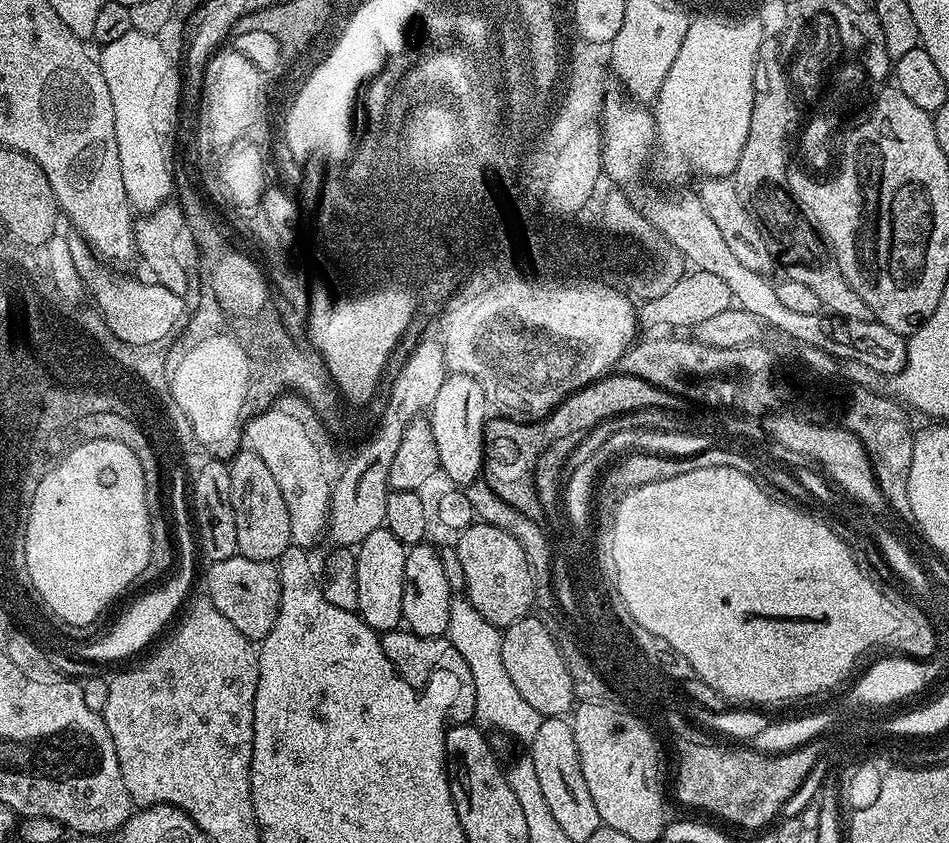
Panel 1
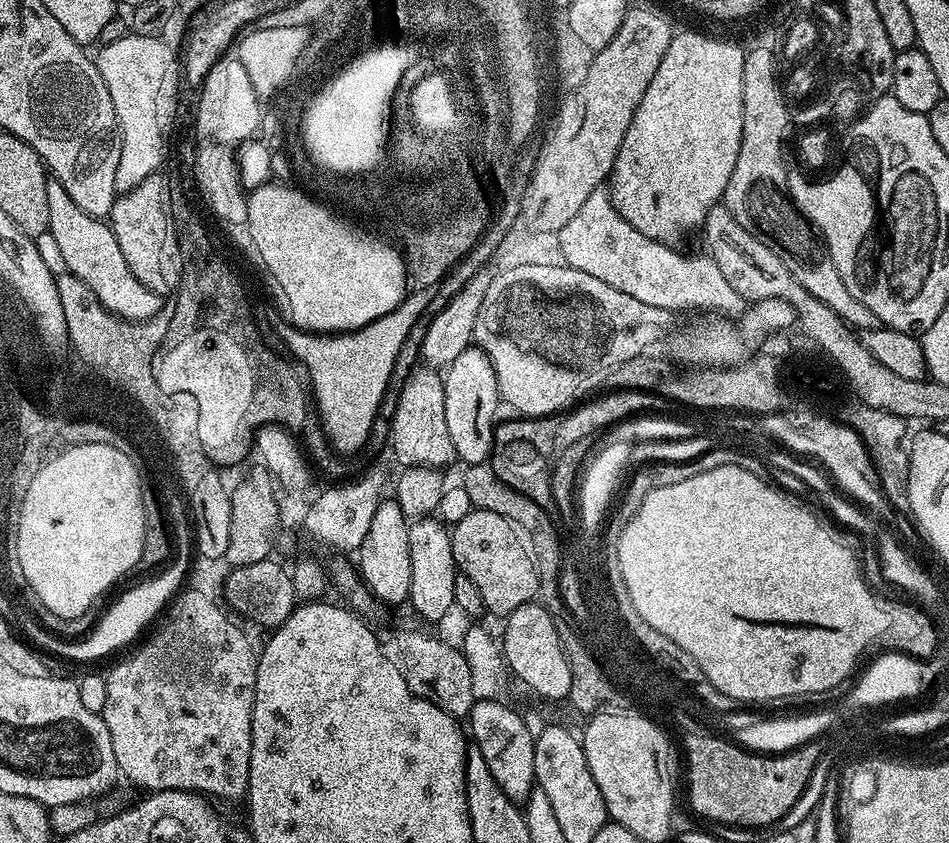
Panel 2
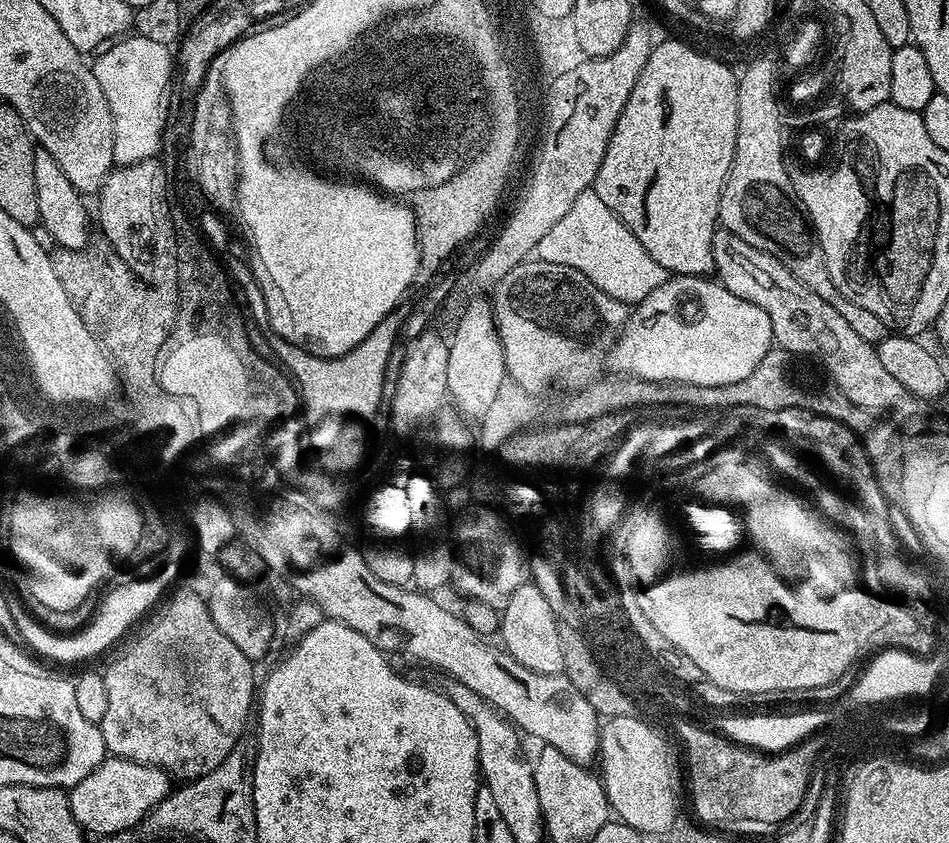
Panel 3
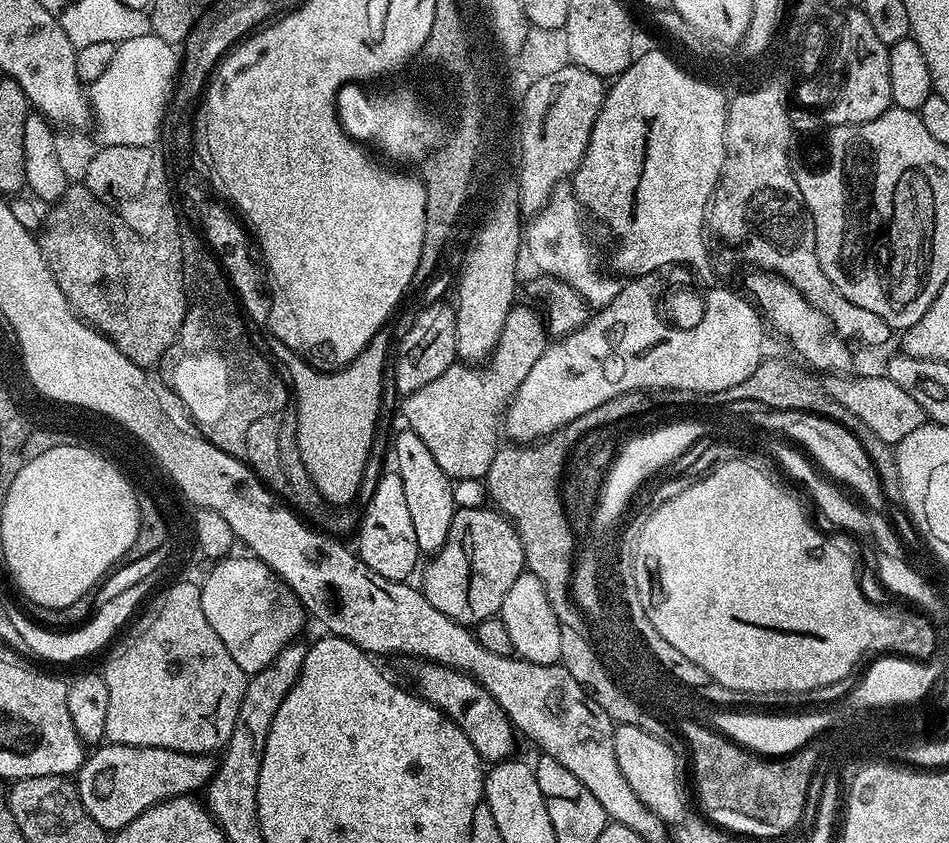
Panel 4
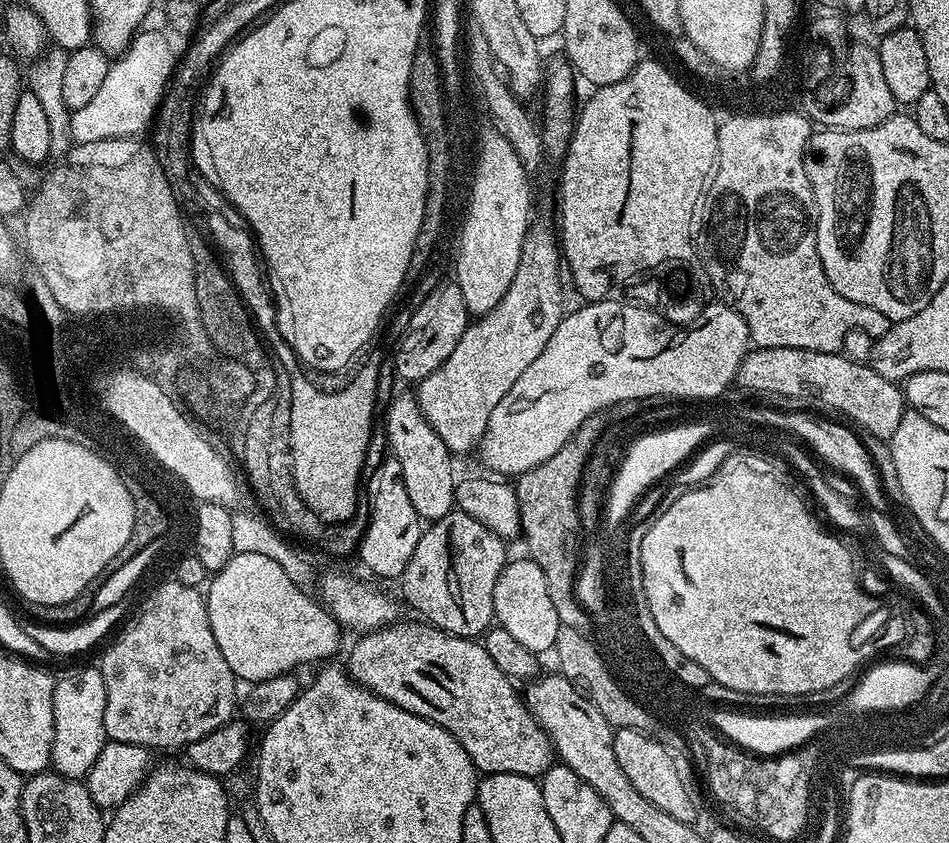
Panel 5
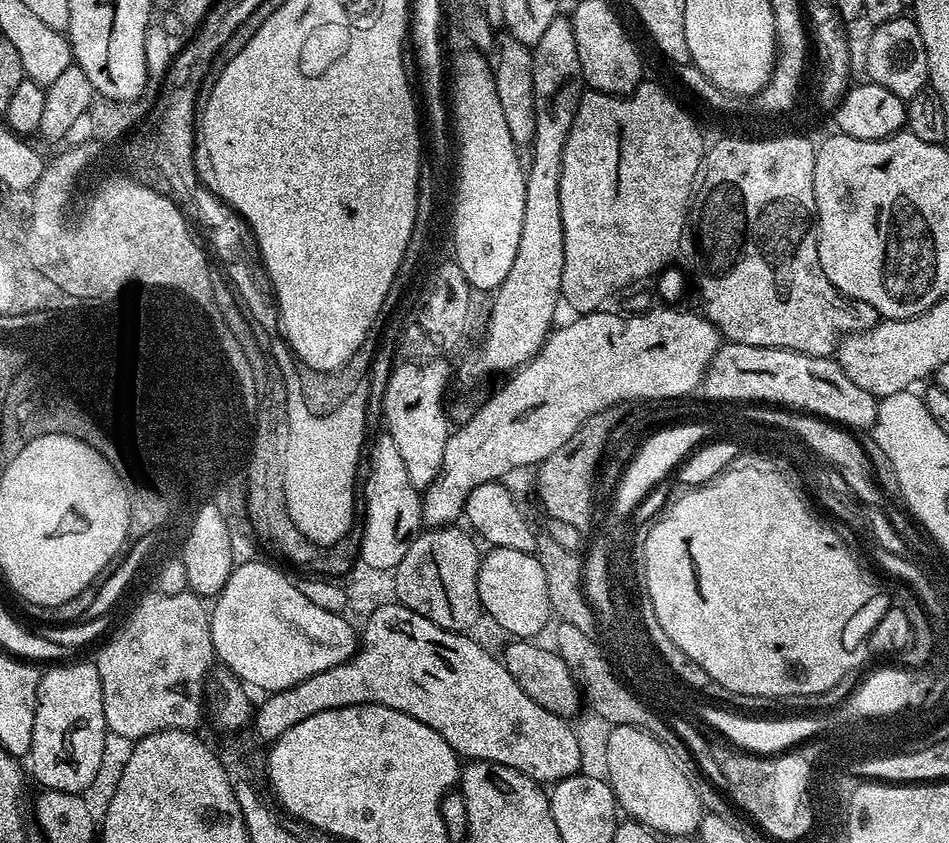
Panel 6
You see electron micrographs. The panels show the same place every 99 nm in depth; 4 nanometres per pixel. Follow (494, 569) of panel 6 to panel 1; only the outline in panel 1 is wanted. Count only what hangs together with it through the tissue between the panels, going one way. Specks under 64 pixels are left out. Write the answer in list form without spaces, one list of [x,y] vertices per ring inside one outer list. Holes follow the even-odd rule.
[[[526,615],[509,628],[503,629],[502,662],[518,694],[522,694],[522,698],[526,698],[526,702],[530,702],[530,706],[534,706],[542,718],[564,718],[573,711],[576,696],[572,689],[570,671],[552,636],[551,627],[536,623],[530,615]]]

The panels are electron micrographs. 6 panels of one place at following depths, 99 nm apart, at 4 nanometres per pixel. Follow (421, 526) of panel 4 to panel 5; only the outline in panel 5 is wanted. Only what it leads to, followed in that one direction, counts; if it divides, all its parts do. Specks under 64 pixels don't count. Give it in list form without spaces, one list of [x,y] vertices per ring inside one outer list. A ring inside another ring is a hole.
[[[415,395],[400,396],[388,408],[388,418],[383,421],[385,430],[388,432],[386,441],[387,447],[392,447],[391,455],[402,466],[402,478],[406,482],[406,494],[410,494],[410,506],[420,515],[421,521],[431,522],[442,519],[447,512],[453,511],[455,500],[455,490],[457,477],[452,477],[452,460],[453,453],[438,438],[438,434],[430,426],[430,422],[425,418],[424,411]]]

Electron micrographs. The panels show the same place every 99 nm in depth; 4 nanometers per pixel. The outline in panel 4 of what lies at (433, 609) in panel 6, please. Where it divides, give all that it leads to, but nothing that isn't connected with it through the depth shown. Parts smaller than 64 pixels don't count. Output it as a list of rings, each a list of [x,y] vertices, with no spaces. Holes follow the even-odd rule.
[[[488,506],[457,507],[454,522],[450,522],[450,534],[446,534],[446,542],[429,560],[432,561],[428,565],[423,565],[422,591],[425,598],[430,606],[434,606],[434,610],[442,610],[446,618],[465,626],[475,626],[483,620],[493,619],[499,613],[506,594],[510,594],[510,586],[514,586],[514,582],[526,568],[522,542],[520,535],[516,533],[515,523]]]

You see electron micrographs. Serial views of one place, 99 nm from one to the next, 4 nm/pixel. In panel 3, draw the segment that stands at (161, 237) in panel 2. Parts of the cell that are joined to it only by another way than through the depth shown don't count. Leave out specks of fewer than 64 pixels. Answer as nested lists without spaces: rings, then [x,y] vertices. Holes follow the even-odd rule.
[[[146,162],[122,172],[109,172],[97,193],[98,220],[119,261],[137,275],[144,272],[146,248],[150,242],[150,228],[154,216],[166,216],[164,206],[164,176],[160,166]]]

